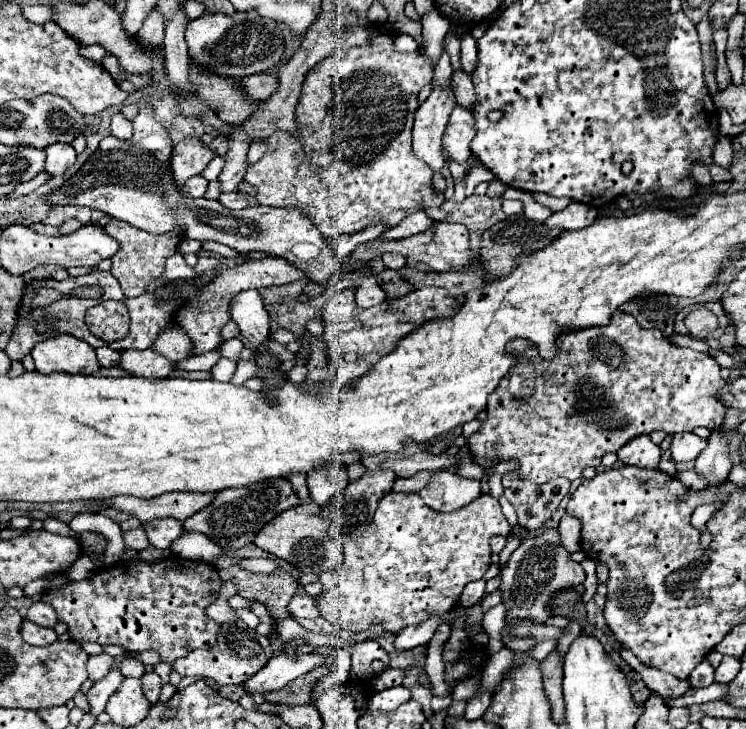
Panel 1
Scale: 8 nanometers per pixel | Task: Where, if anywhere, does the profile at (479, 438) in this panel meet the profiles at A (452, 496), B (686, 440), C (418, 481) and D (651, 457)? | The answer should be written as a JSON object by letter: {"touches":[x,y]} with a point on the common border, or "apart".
{"A":"apart","B":{"touches":[682,432]},"C":"apart","D":{"touches":[631,439]}}

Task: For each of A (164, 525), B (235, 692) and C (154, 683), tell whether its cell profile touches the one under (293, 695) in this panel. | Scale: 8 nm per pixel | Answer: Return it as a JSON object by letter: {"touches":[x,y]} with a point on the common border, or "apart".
{"A":"apart","B":"apart","C":"apart"}

